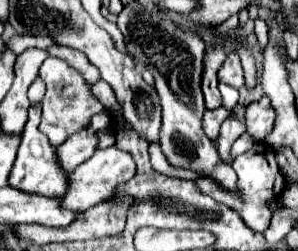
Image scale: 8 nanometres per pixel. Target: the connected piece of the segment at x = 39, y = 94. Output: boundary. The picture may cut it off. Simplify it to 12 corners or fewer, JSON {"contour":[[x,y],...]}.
{"contour":[[35,79],[29,87],[29,103],[39,103],[45,95],[45,83]]}

